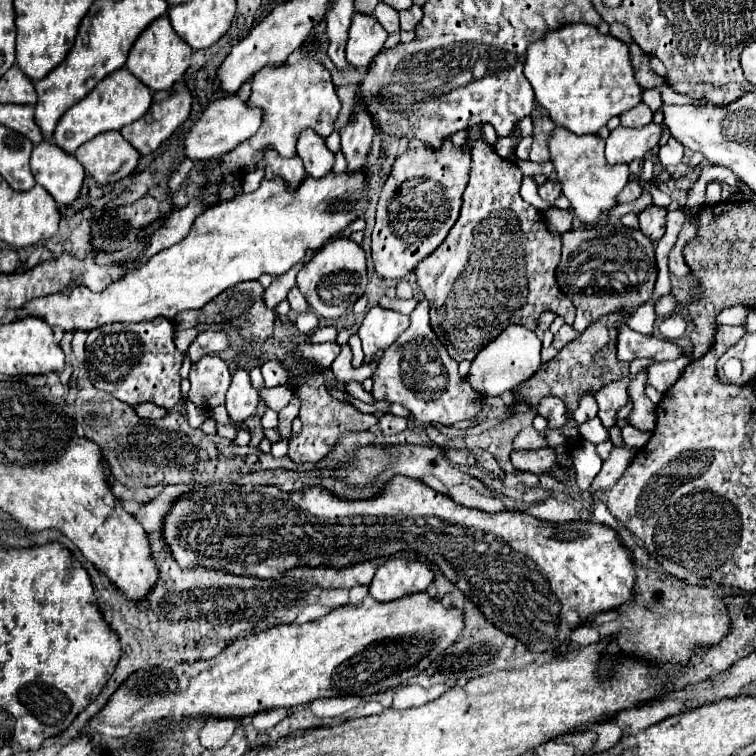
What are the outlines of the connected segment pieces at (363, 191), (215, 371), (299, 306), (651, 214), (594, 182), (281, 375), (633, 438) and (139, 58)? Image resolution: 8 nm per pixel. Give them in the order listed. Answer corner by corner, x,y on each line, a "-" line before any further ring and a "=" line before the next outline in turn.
333,170
315,180
311,176
303,178
299,188
291,190
283,180
263,180
261,186
251,194
237,194
233,200
219,202
207,208
191,226
191,232
175,246
161,250
151,260
141,264
135,270
129,270
117,282
111,282
103,292
91,292
87,286
71,286
67,292
57,292
45,298
31,300
17,312
17,316
41,316
53,328
61,330
91,330
111,322
141,322
151,320
157,316
165,316
173,320
183,310
203,308
213,296
219,296
223,290
245,282
257,280
263,272
277,276
287,272
293,264
303,262
307,252
317,252
321,246
327,244
333,236
337,236
343,228
351,222
361,218
369,206
369,188
371,188
371,174
367,170
359,172
341,172
335,174
=
207,354
191,366
189,400
197,408
223,405
231,382
229,368
219,356
=
295,286
295,288
291,288
291,292
289,292
287,300
289,300
289,304
291,304
291,310
293,310
293,312
297,312
297,314
307,312
307,308
309,308
309,304
307,304
305,296
299,292
299,288
297,288
297,286
=
647,206
639,214
639,228
643,234
647,234
653,242
659,240
665,234
665,218
667,218
667,208
665,206
=
557,128
549,140
551,162
557,172
557,180
563,186
563,196
569,198
573,214
585,224
593,226
605,222
609,212
617,206
617,194
629,182
629,166
627,164
607,164
605,160
605,140
597,134
575,136
565,128
=
277,360
265,362
265,364
261,366
261,372
263,372
263,378
265,378
265,386
267,386
267,388
285,384
285,380
287,380
287,374
285,374
283,366
281,366
=
631,424
621,428
623,440
627,446
635,446
635,448
643,448
643,444
647,444
647,440
651,438
651,430
637,430
=
159,16
159,20
153,20
153,24
149,24
149,28
145,28
145,32
133,44
125,68
131,70
131,74
135,74
153,92
157,92
157,90
171,88
187,72
191,64
191,56
193,56
191,46
179,40
179,34
173,32
167,16

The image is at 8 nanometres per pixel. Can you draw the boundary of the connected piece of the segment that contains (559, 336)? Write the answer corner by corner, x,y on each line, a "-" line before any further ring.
563,324
563,326
561,326
561,330
555,334
553,346
555,346
557,350
561,350
567,342
571,342
571,340
575,340
575,338
577,338
575,328
573,328
573,326
569,326
569,324

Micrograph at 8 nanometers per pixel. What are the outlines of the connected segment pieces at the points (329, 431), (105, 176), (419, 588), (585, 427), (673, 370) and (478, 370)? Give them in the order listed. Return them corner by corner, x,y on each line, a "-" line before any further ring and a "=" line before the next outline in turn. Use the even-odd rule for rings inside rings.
319,372
311,374
307,380
301,380
299,386
297,386
297,392
299,392
299,398
301,398
299,418
303,422
303,430
301,430
299,436
289,438
287,456
293,462
317,462
329,452
329,448
335,444
335,440
341,434
349,432
349,430
367,430
373,424
377,424
377,418
373,414
361,414
355,406
333,398
=
103,132
103,136
95,136
95,140
83,144
83,148
75,152
75,158
83,164
85,172
97,180
97,184
113,184
135,170
139,152
121,136
121,132
=
393,558
393,560
387,560
385,564
379,566
373,582
369,584
369,594
371,594
377,602
393,602
393,600
399,600
399,598
417,594
417,592
425,592
427,586
431,584
431,580
433,580
433,572
429,570
427,564
411,562
411,564
407,566
405,560
=
597,416
591,418
591,420
587,420
585,424
581,424
579,426
579,432
581,432
581,436
585,440
589,440
593,444
599,444
603,440
609,440
609,432
603,428
603,424
601,424
601,420
=
687,354
679,356
679,360
671,360
671,362
653,362
647,368
647,384
651,384
657,392
667,392
667,388
671,388
671,384
675,384
675,380
679,380
679,376
683,374
683,368
687,364
689,364
=
523,326
505,328
491,344
487,344
471,362
471,372
467,382
481,396
501,396
507,390
515,390
519,384
527,382
541,366
541,340
535,332

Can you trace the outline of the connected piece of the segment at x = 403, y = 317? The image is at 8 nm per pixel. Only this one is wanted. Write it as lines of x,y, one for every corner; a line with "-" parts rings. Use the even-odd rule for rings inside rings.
375,304
367,312
367,316
359,328
365,362
369,362
377,350
389,348
405,332
407,324
409,324
407,314
401,314
401,312
389,310
389,308
381,308
379,304

